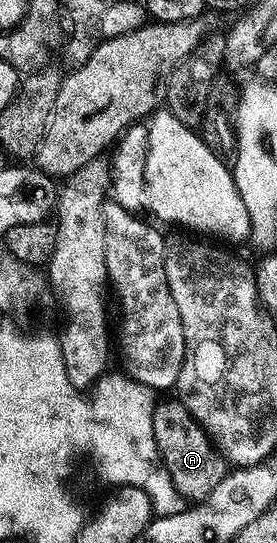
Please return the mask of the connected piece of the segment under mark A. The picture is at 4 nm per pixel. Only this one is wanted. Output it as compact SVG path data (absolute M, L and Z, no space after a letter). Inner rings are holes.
M178 398L166 400L163 404L162 401L155 403L152 426L156 446L179 495L190 502L204 501L212 490L216 490L228 471L228 461L219 452L218 445Z

